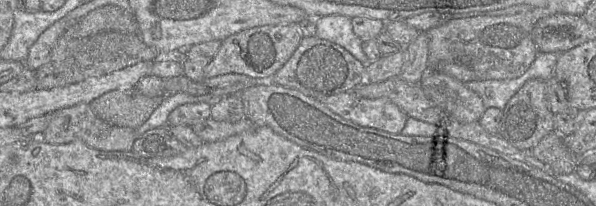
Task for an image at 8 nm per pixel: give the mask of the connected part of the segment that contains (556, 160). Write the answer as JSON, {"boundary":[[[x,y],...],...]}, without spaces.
{"boundary":[[[556,131],[543,137],[531,152],[557,173],[570,174],[576,171],[579,158],[567,148],[563,137]]]}

